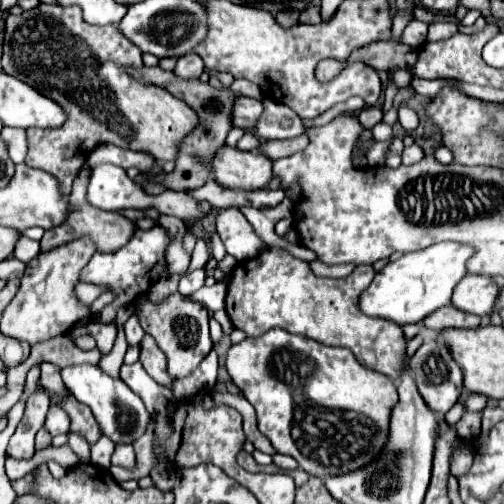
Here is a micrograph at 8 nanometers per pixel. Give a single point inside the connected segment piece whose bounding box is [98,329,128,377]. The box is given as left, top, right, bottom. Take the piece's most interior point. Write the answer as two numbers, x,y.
112,361

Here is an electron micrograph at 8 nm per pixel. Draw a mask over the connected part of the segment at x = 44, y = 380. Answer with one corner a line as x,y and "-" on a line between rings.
42,363
42,365
40,365
40,371
42,371
42,375
40,375
40,385
42,385
44,389
50,389
50,391
54,391
54,393
64,391
64,383
62,383
62,379
60,379
60,369
58,369
56,365
52,365
52,363

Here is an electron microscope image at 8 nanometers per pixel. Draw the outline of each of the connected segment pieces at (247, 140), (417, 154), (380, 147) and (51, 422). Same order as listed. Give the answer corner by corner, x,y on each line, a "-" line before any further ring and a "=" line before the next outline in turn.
246,131
244,137
238,141
238,149
240,151
256,151
258,145
260,145
260,139
254,133
250,133
250,131
=
418,145
404,147
404,151
402,151
402,163
406,163
406,165
412,165
412,163
420,161
422,157
424,157
424,151
=
374,141
374,143
366,149
366,159
368,159
368,163
370,163
372,167
384,165
384,153
386,153
388,145
390,145
390,141
386,141
386,143
376,143
376,141
=
50,405
50,411
46,415
44,427
50,431
50,435
68,433
70,431
70,419
68,419
68,415
58,405

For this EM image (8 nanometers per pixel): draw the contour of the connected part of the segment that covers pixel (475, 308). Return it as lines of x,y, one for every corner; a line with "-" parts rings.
468,275
456,287
456,293
452,295
452,305
458,305
458,309
484,317
492,315
498,297
500,297
500,287
494,283
492,277

